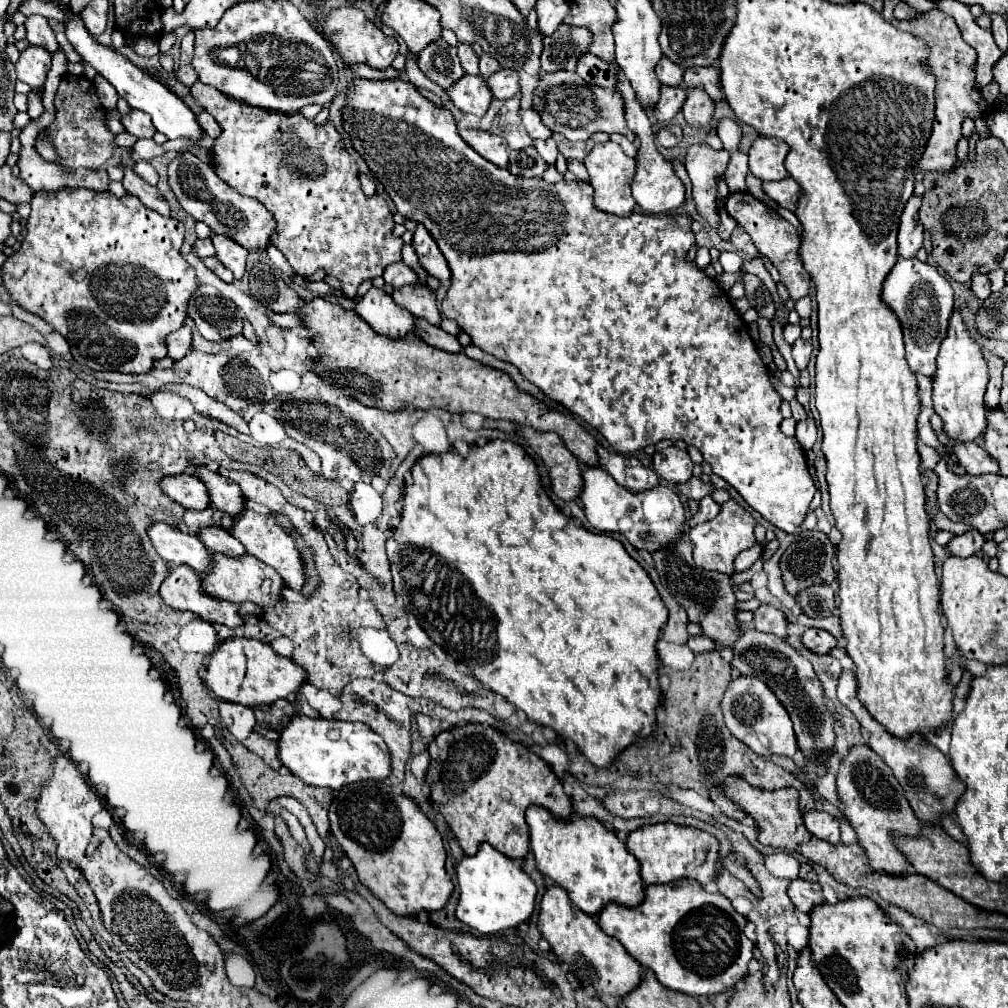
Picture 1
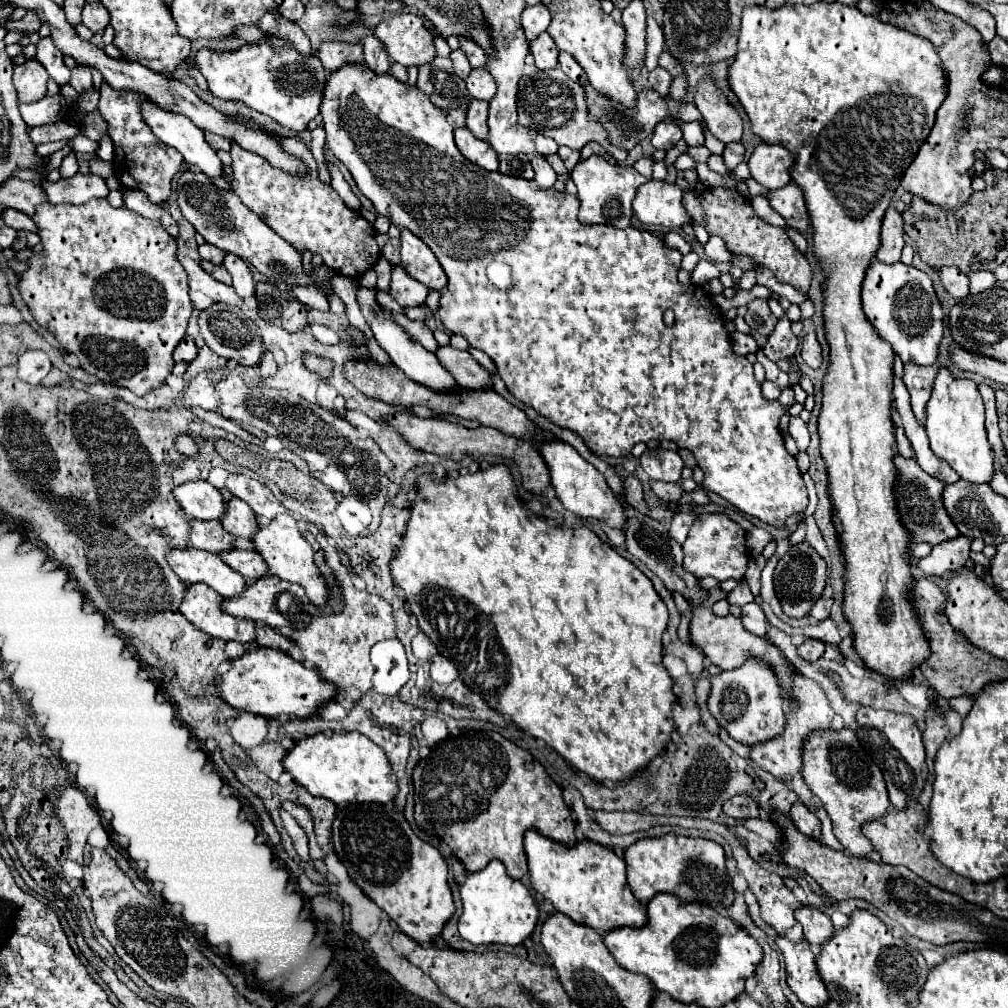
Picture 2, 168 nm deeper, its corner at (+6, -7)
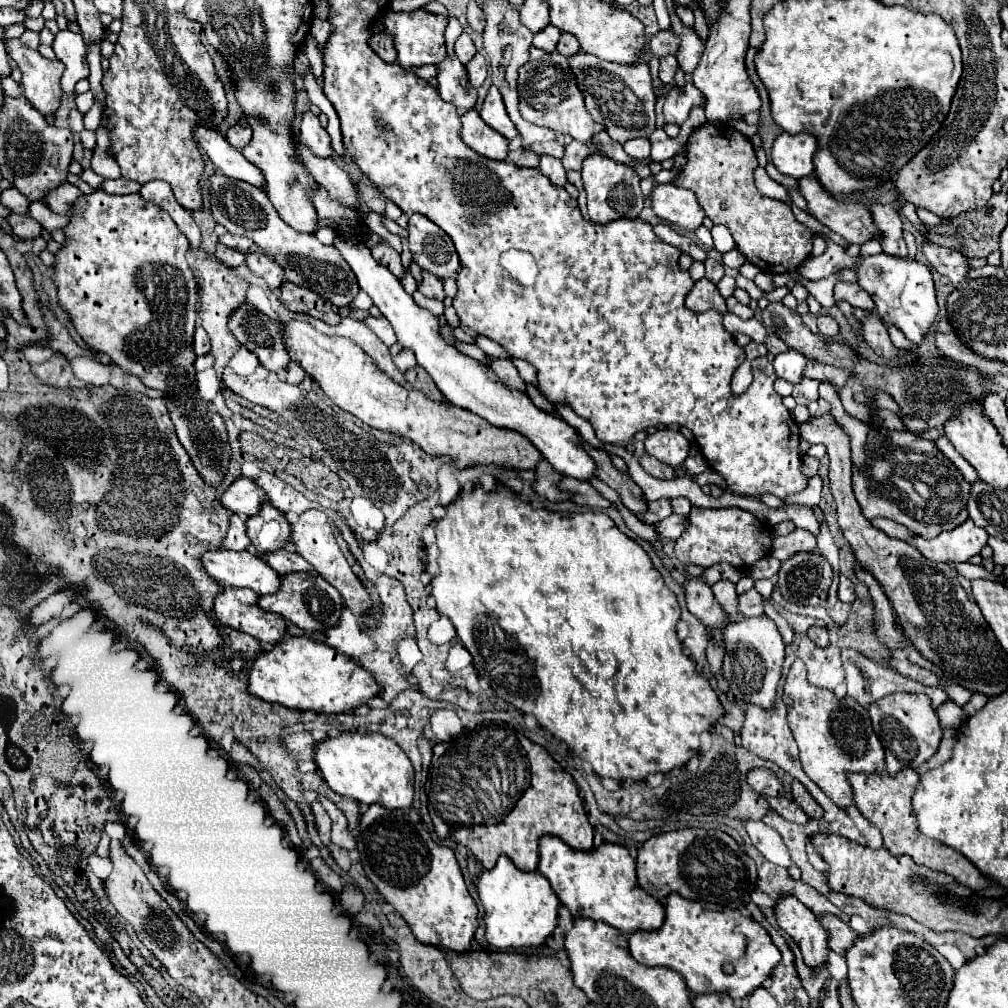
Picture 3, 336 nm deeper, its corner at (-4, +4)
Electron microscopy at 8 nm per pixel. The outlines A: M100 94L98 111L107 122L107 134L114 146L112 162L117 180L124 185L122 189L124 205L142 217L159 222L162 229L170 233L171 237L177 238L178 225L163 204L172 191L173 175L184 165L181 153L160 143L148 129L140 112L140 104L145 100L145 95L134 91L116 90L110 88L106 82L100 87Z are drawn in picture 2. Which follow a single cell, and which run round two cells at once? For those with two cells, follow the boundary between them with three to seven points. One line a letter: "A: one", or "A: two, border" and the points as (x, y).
A: two, border (124, 188), (141, 190), (153, 203), (162, 205)

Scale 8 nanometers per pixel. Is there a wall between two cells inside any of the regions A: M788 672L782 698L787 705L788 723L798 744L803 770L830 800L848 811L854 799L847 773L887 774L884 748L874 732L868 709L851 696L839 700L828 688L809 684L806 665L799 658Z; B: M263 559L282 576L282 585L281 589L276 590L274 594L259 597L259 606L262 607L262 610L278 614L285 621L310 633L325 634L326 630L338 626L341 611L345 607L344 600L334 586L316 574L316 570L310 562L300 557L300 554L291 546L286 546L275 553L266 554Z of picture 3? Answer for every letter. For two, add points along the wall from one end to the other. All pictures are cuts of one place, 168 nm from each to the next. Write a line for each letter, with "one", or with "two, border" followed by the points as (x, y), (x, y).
A: one
B: two, border (315, 573), (307, 571), (293, 572), (282, 577)

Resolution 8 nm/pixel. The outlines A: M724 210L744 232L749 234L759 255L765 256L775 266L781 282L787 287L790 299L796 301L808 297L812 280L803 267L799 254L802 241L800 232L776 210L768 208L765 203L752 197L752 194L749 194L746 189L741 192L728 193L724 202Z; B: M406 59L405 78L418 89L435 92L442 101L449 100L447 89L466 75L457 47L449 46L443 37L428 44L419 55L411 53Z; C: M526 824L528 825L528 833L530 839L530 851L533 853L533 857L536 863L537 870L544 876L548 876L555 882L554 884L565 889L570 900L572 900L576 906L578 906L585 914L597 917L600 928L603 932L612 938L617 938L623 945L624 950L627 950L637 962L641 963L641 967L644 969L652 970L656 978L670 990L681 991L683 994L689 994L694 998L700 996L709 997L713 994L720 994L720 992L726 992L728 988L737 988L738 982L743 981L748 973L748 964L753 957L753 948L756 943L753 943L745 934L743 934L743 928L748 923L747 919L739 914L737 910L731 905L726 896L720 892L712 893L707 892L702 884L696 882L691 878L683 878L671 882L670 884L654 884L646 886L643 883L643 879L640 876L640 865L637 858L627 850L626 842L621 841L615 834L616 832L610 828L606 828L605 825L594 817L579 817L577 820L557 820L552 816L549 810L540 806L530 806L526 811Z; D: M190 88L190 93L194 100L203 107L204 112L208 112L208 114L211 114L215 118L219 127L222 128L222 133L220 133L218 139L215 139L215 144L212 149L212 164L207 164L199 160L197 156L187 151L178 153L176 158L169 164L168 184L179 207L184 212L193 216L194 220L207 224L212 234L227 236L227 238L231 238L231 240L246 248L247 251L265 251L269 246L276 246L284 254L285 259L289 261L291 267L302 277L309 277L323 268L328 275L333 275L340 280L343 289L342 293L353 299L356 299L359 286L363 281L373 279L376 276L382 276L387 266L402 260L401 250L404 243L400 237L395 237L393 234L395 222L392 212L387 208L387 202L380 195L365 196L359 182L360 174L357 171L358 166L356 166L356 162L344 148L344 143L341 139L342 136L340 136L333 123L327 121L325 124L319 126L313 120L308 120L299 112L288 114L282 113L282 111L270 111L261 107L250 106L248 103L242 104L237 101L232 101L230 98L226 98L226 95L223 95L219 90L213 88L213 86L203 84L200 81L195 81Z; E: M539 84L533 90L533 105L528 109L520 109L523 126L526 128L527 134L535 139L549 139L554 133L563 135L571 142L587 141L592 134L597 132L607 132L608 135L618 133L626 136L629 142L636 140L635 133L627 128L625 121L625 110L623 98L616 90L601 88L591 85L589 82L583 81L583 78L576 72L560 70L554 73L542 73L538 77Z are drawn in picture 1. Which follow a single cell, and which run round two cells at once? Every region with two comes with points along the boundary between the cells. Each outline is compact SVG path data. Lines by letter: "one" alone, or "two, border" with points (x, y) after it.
A: one
B: two, border (418, 55), (418, 68), (429, 79), (446, 90)
C: two, border (646, 886), (642, 901), (638, 905), (627, 907), (612, 902), (597, 916)
D: two, border (212, 164), (222, 179), (243, 195), (254, 197), (272, 215), (276, 221), (272, 244)
E: two, border (532, 106), (542, 123), (553, 133)

